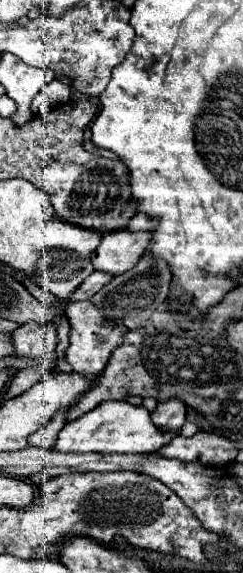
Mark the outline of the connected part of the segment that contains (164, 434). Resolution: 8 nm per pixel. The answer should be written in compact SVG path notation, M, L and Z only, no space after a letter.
M105 401L85 417L65 423L59 431L55 449L61 453L151 453L159 451L181 431L161 431L149 417L149 411L143 405L131 405L127 401Z

